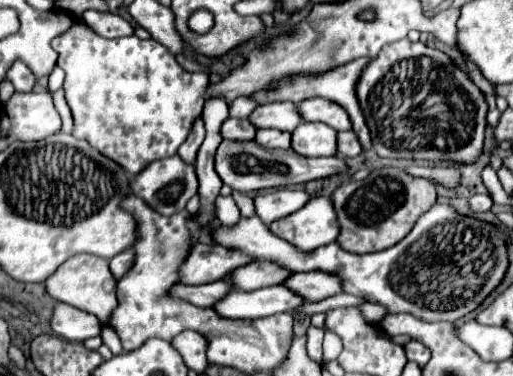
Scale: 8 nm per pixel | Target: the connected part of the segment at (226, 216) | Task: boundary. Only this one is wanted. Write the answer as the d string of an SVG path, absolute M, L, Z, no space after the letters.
M219 195L215 199L215 219L219 223L223 223L223 225L235 225L239 221L239 217L241 217L239 209L237 209L237 205L235 205L235 201L233 201L231 195L229 197Z

